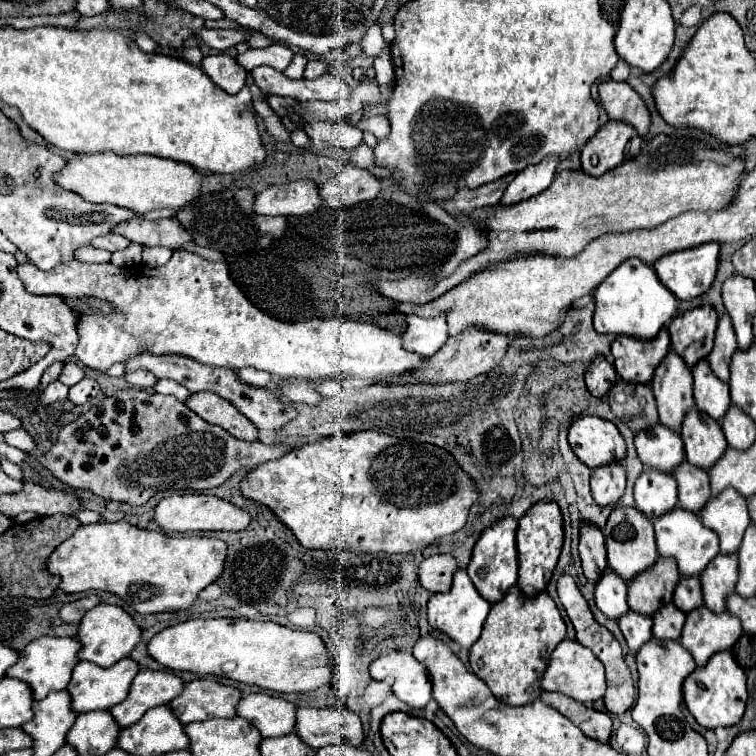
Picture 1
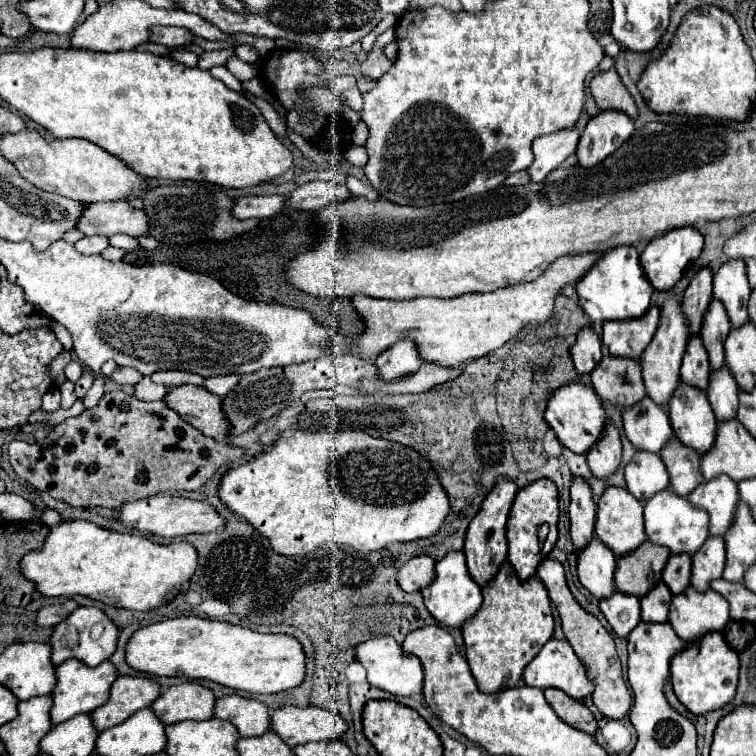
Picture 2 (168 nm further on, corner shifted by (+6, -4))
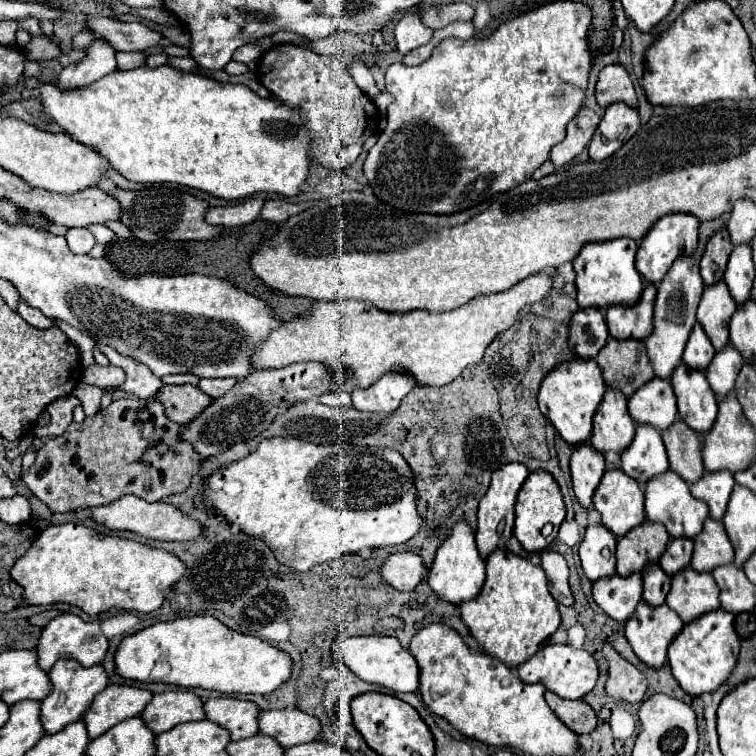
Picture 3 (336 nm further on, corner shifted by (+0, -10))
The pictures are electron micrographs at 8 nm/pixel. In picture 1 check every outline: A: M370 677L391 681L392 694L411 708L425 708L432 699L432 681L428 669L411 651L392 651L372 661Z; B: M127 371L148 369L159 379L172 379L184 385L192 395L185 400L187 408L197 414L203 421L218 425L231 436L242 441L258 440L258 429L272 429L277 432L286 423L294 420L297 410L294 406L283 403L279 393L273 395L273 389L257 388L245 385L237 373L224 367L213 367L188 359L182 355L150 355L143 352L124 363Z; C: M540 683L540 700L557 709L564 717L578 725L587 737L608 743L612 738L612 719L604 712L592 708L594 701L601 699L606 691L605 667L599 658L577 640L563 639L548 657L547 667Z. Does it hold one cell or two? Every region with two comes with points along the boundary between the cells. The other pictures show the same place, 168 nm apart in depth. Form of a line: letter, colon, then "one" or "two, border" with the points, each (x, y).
A: one
B: two, border (192, 394), (197, 391), (207, 390), (226, 398), (258, 428)
C: two, border (541, 691), (544, 689), (562, 692), (579, 702), (591, 706)

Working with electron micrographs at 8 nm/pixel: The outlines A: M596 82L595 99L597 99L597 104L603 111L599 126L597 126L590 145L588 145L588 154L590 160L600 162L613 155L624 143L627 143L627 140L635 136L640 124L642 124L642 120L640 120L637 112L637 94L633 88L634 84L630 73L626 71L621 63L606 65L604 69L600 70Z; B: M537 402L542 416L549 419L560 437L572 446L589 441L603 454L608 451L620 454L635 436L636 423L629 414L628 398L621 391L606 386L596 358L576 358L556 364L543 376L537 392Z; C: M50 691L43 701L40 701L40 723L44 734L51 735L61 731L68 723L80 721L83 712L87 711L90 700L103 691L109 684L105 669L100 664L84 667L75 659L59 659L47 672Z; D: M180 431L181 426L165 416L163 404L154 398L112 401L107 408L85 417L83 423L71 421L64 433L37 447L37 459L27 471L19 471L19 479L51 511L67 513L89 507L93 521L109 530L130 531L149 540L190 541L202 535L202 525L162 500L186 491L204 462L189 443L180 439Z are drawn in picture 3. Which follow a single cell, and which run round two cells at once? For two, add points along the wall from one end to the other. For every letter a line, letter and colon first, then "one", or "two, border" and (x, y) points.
A: two, border (635, 107), (617, 100), (602, 109)
B: two, border (607, 387), (592, 416), (592, 429), (589, 440)
C: one
D: two, border (162, 500), (149, 501), (135, 494), (127, 493), (106, 503), (89, 507)

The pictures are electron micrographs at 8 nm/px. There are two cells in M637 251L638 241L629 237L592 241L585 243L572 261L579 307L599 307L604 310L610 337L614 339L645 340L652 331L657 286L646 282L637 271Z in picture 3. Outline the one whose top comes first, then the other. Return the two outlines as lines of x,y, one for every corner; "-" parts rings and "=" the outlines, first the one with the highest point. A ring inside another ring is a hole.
629,237
585,243
572,261
579,307
599,307
600,310
606,310
609,306
634,306
638,303
646,281
635,266
637,251
638,241
=
646,282
641,298
634,306
609,306
604,310
610,337
643,339
652,331
657,286

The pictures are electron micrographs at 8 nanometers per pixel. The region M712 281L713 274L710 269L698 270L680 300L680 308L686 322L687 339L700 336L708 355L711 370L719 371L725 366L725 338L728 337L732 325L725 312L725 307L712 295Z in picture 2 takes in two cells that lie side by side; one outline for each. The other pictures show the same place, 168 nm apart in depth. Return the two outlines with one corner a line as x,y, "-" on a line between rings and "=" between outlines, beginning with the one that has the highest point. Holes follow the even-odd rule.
710,269
698,270
680,300
682,317
686,322
687,339
700,336
704,317
706,317
709,304
714,298
712,281
713,274
=
712,299
707,309
700,339
708,355
712,371
719,371
725,366
725,338
732,329
725,307
717,299

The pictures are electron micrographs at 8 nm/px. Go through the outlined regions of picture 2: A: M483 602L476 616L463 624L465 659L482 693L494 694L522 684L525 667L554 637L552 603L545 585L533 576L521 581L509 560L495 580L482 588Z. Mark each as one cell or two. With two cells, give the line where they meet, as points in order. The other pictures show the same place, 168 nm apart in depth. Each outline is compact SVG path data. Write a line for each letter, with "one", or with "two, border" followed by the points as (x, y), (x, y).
A: one

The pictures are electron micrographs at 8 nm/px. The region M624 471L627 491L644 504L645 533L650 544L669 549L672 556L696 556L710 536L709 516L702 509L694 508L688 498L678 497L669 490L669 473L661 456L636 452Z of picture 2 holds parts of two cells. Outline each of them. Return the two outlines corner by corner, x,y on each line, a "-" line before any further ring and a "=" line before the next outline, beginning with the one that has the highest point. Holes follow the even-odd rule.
636,452
624,471
627,491
642,503
670,488
669,473
660,455
=
669,489
643,502
644,526
647,540
652,545
669,549
672,556
696,556
708,540
709,516
702,509
694,508
688,498
678,497

